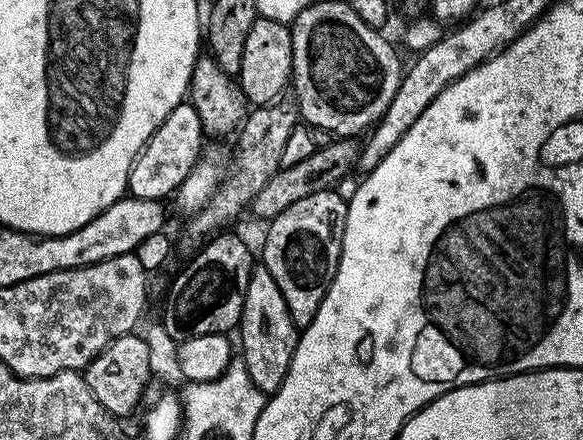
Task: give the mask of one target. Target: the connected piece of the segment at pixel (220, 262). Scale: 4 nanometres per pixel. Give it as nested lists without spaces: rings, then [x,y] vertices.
[[[233,230],[214,235],[205,246],[174,278],[165,296],[165,332],[173,342],[199,334],[229,334],[241,323],[243,298],[247,298],[247,282],[251,282],[255,263],[253,252]]]

